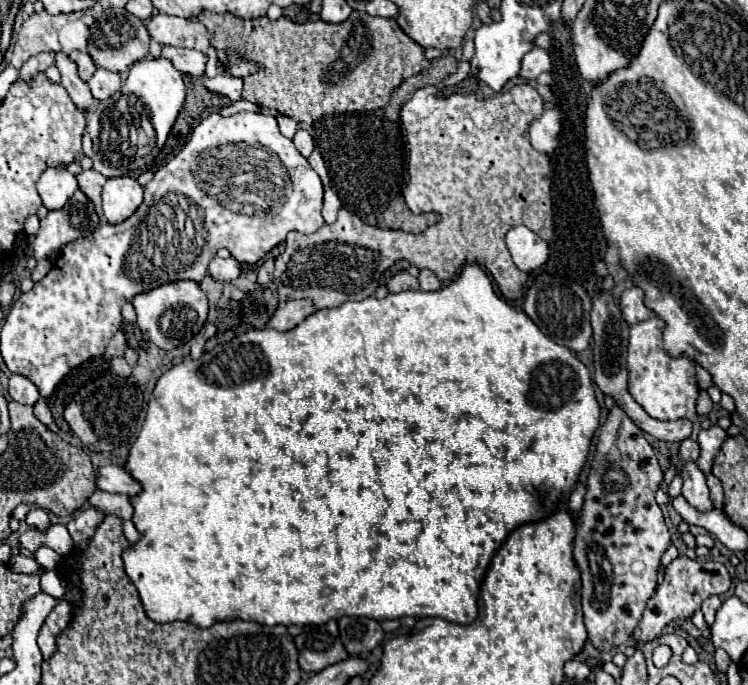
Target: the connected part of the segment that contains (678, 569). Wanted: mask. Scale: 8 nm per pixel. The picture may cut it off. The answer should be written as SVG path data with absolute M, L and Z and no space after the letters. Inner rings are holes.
M686 556L676 558L666 568L664 580L658 586L658 590L654 592L654 596L650 598L650 602L648 602L648 606L644 610L642 622L636 626L632 638L638 644L654 640L656 636L660 636L660 630L668 622L672 622L676 618L682 618L682 620L690 618L706 598L720 596L720 594L728 592L728 588L730 588L730 574L728 574L728 570L726 570L726 566L722 562L716 562L716 560L690 560Z

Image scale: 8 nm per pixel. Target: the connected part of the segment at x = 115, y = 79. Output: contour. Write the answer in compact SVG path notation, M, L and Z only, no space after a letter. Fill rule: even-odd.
M98 68L94 72L94 76L88 80L88 86L90 86L92 96L96 100L106 100L106 98L114 96L120 90L122 82L120 82L120 74L110 72L106 68Z

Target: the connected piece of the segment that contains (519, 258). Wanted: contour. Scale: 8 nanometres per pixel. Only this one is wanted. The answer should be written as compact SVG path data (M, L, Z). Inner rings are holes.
M514 226L506 234L506 246L522 272L540 268L548 260L548 244L526 226Z

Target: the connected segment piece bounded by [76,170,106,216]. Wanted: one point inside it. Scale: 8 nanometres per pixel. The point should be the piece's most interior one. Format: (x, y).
(91, 182)

